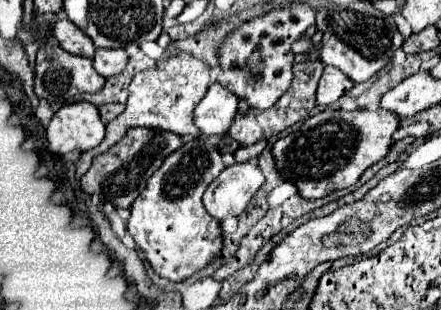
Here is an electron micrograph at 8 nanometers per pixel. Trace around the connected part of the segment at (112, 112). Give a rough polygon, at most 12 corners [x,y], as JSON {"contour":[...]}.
{"contour":[[123,104],[99,106],[105,122],[117,118],[125,108]]}

